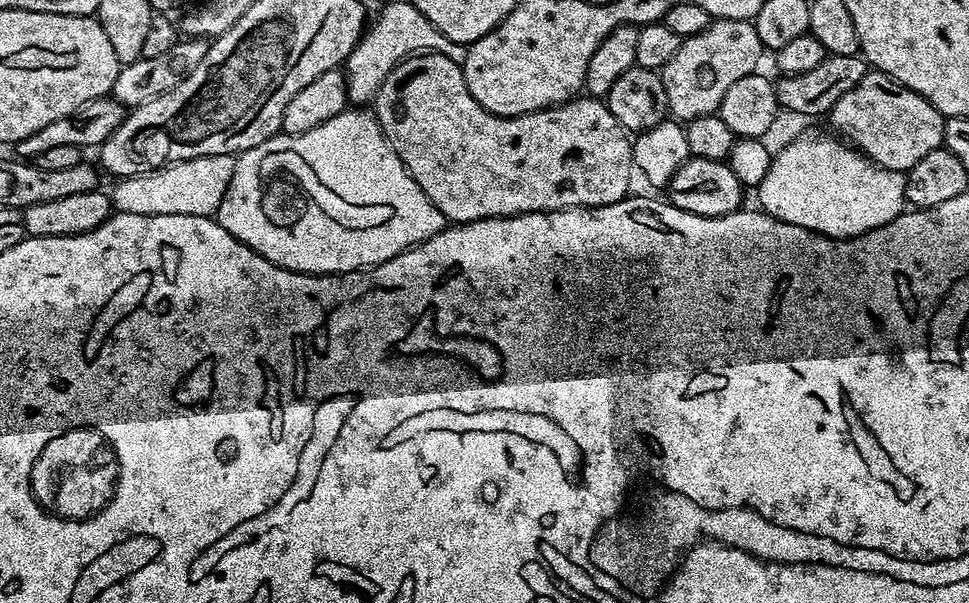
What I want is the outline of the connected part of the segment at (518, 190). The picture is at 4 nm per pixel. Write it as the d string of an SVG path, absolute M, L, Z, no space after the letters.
M422 52L409 56L386 74L374 101L374 115L414 182L452 224L527 212L610 206L630 192L628 183L634 169L629 133L610 114L603 99L587 94L530 114L496 116L470 94L461 65L437 52Z

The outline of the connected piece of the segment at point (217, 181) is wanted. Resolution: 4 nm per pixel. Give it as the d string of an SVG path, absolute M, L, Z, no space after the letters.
M210 155L202 159L177 161L162 169L156 169L143 176L127 177L117 181L115 190L111 191L112 205L116 212L134 214L190 214L191 216L212 216L222 198L225 196L226 186L233 176L235 157L228 155Z

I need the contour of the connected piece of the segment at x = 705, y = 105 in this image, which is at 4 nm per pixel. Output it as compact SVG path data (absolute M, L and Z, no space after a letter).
M713 19L698 34L683 37L678 54L658 72L665 87L667 111L681 122L719 113L726 90L730 90L738 78L757 71L761 67L760 55L765 52L752 20Z

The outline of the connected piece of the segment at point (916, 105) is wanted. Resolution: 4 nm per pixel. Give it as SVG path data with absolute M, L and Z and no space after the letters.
M869 70L854 90L846 90L826 116L832 123L831 131L856 151L863 152L883 168L905 174L914 162L943 145L945 119L938 109L926 102L926 98L922 98L922 94L903 88L894 78L875 70Z

